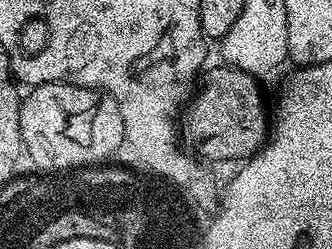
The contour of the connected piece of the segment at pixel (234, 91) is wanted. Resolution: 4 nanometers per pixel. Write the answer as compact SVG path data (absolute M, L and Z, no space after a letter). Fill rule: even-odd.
M218 66L202 76L201 86L190 100L185 115L185 120L191 124L187 135L193 135L193 145L203 147L203 155L241 155L248 160L269 138L269 115L263 112L260 80L236 67Z

